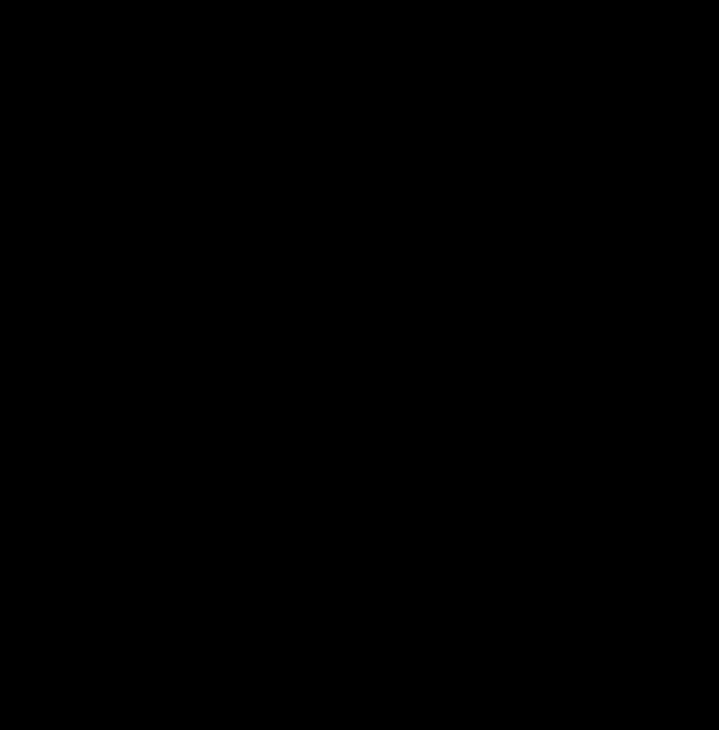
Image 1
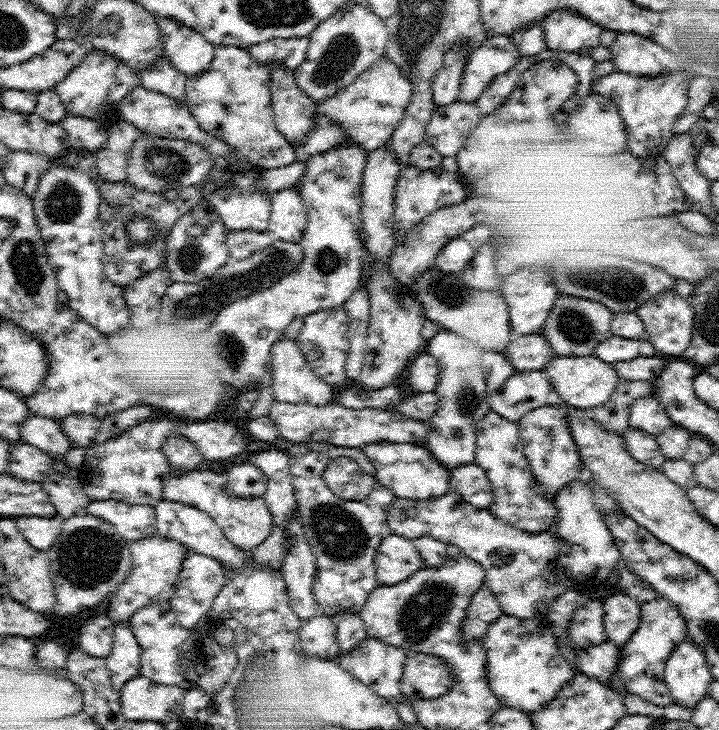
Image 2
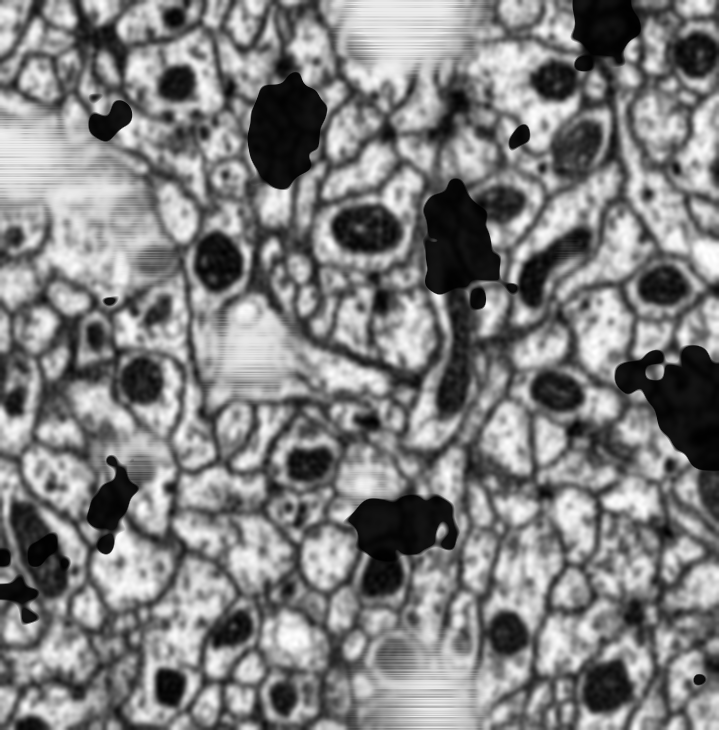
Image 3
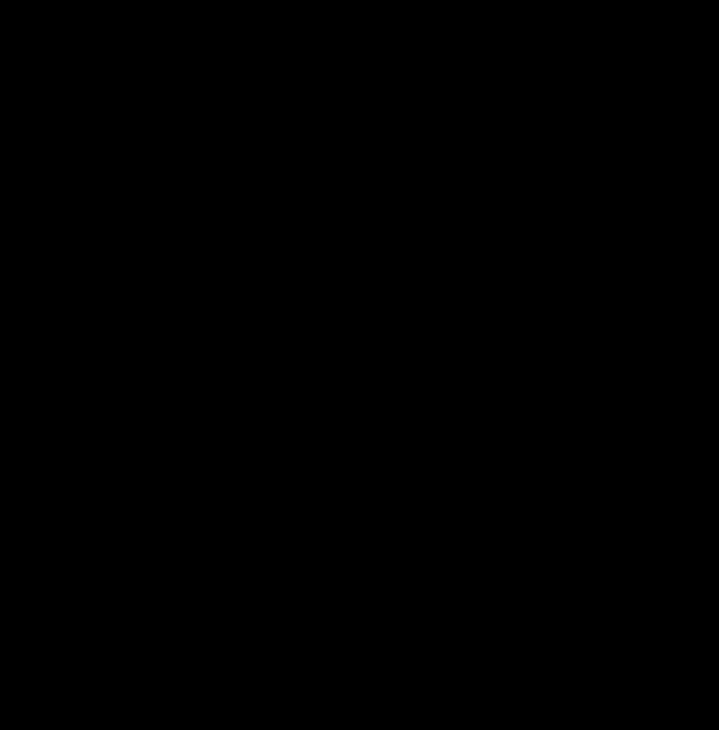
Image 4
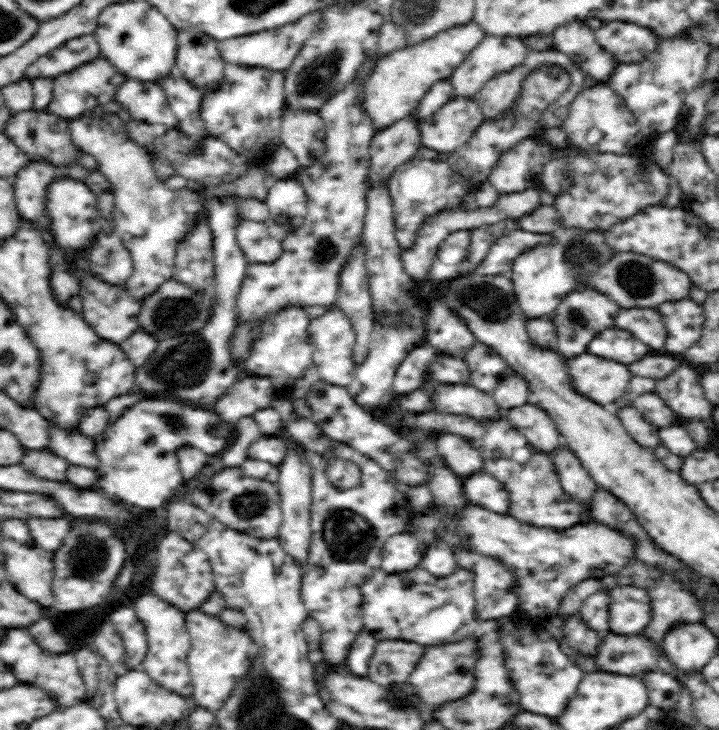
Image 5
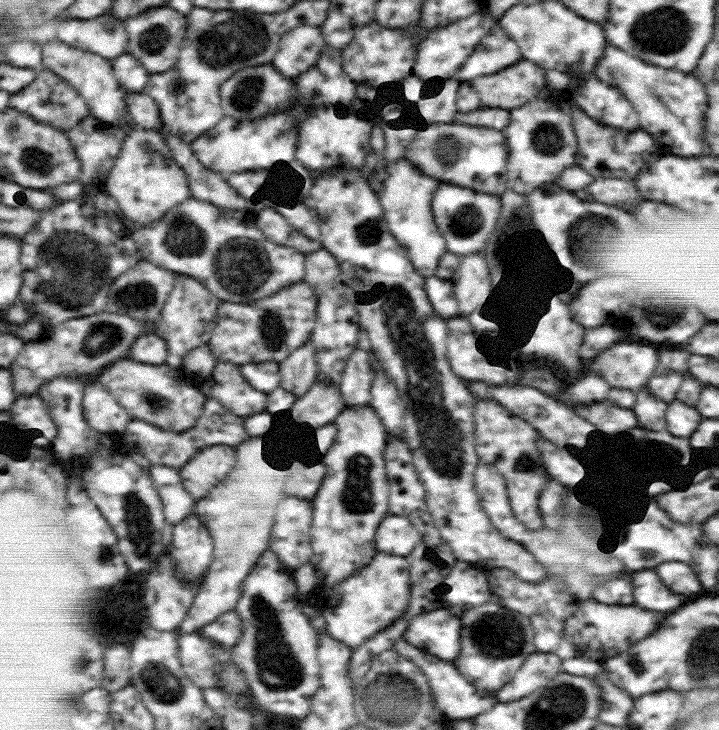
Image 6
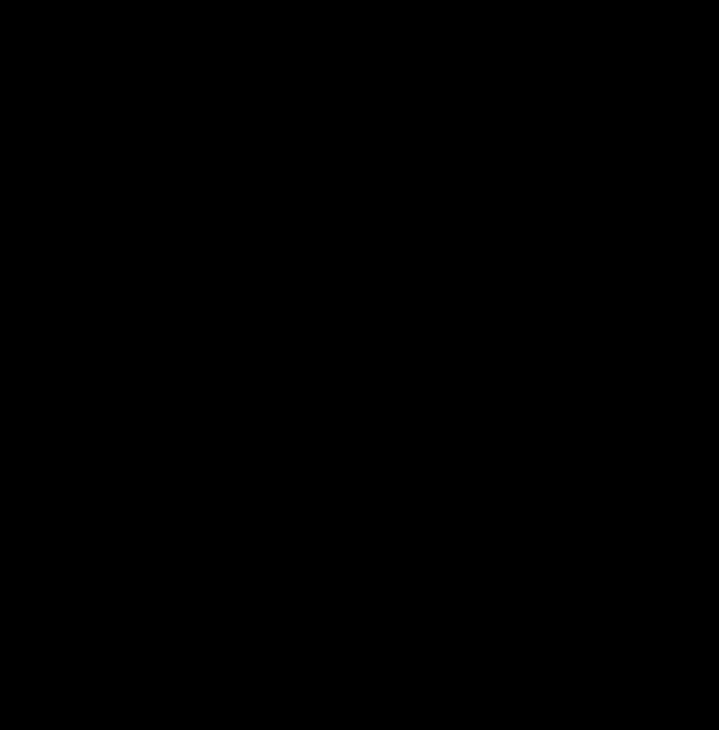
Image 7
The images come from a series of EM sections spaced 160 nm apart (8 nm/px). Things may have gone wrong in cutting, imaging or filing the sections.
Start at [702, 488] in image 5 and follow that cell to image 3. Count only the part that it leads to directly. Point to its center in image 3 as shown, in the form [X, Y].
[170, 677]

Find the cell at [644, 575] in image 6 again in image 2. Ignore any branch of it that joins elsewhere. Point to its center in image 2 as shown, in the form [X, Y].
[622, 616]

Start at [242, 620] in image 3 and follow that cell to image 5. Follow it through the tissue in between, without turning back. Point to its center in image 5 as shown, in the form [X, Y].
[637, 428]

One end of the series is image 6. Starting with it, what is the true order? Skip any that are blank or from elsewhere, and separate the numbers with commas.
6, 5, 2, 3

